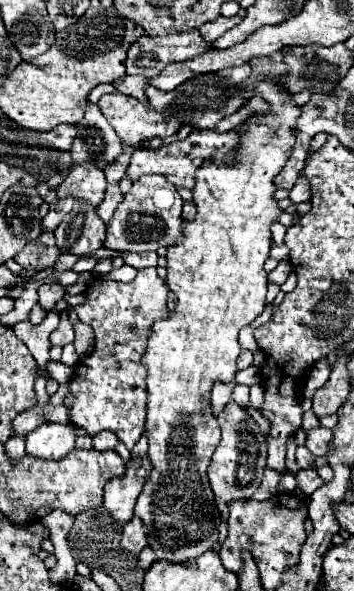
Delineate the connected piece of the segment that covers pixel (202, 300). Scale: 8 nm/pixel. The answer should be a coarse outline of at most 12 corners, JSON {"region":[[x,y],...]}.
{"region":[[282,54],[250,60],[232,164],[206,160],[168,248],[148,370],[156,558],[218,542],[216,380],[266,306],[274,178],[300,114]]}

